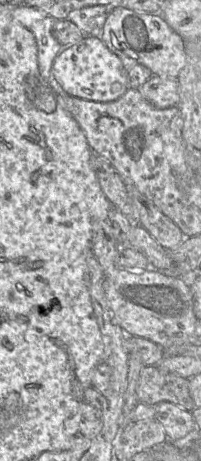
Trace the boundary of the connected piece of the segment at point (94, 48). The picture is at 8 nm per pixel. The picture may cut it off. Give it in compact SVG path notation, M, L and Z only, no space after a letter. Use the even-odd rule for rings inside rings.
M85 36L78 43L63 47L53 62L52 74L62 91L89 101L115 101L129 89L127 69L100 37Z

